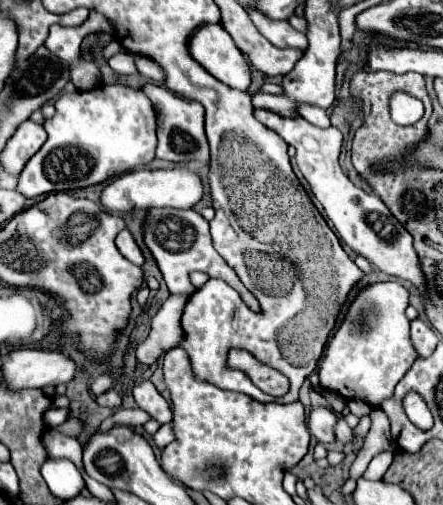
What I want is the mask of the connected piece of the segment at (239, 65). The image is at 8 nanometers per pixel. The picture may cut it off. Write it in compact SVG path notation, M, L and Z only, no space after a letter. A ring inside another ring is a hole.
M202 25L188 43L188 53L212 77L238 91L248 91L250 65L222 25Z

